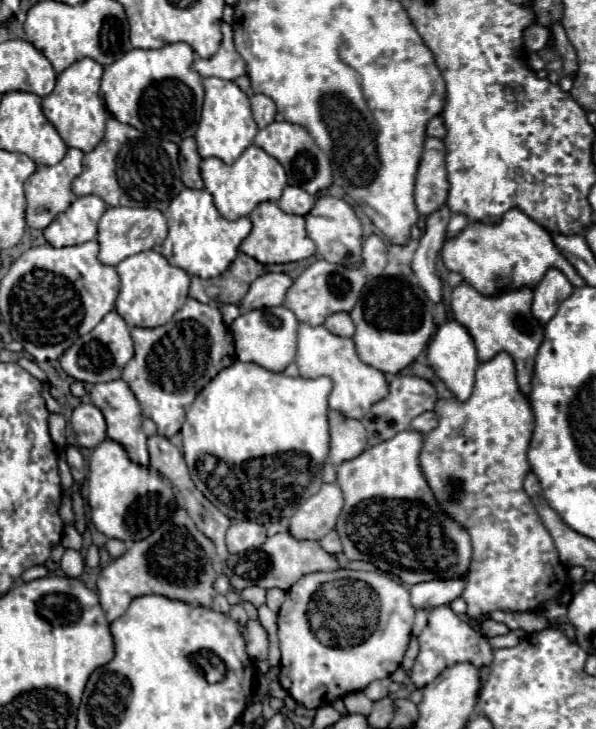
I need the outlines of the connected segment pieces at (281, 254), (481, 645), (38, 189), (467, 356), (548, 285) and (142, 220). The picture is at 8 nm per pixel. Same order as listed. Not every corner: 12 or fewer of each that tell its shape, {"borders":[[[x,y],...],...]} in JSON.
{"borders":[[[274,202],[250,212],[240,250],[262,264],[316,254],[304,218]],[[450,606],[430,610],[410,670],[424,688],[448,666],[492,662],[480,632]],[[82,150],[24,182],[26,224],[44,230],[72,204]],[[444,320],[426,356],[458,400],[472,394],[478,356],[470,332]],[[550,268],[534,288],[532,316],[546,324],[574,286]],[[108,208],[98,222],[98,260],[116,266],[160,248],[156,208]]]}

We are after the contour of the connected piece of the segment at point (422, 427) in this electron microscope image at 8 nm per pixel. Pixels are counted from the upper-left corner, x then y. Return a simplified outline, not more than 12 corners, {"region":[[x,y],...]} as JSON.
{"region":[[424,412],[412,420],[412,430],[428,434],[438,426],[434,412]]}

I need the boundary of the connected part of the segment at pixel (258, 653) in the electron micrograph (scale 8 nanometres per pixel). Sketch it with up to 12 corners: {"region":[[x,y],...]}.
{"region":[[248,620],[246,638],[252,660],[266,660],[268,632],[258,620]]}

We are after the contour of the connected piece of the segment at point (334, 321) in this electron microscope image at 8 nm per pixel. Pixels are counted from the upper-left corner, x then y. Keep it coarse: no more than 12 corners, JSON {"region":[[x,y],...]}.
{"region":[[346,312],[328,316],[324,326],[336,336],[352,338],[354,322]]}

